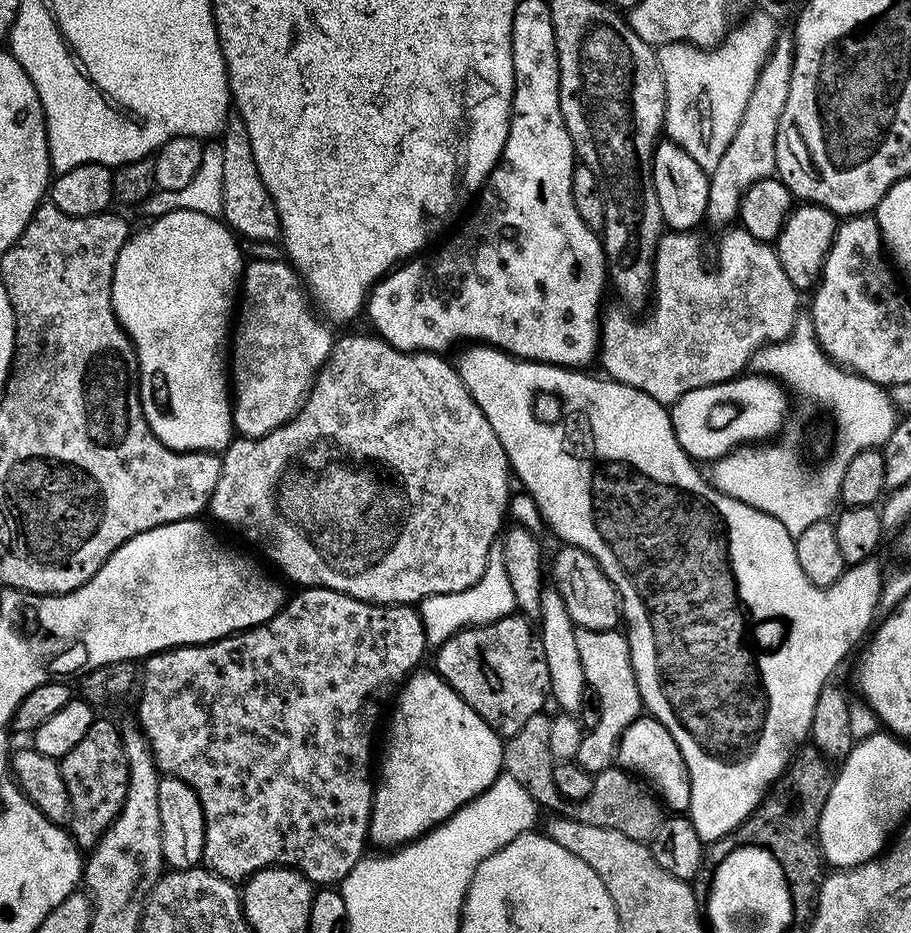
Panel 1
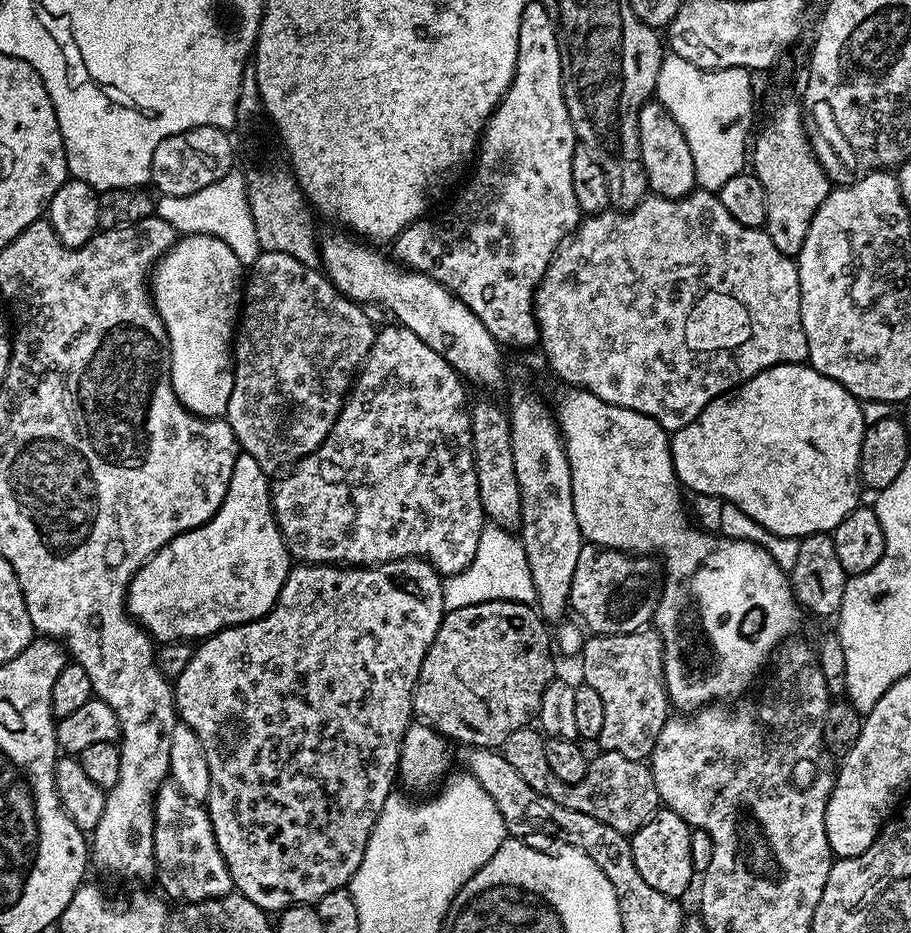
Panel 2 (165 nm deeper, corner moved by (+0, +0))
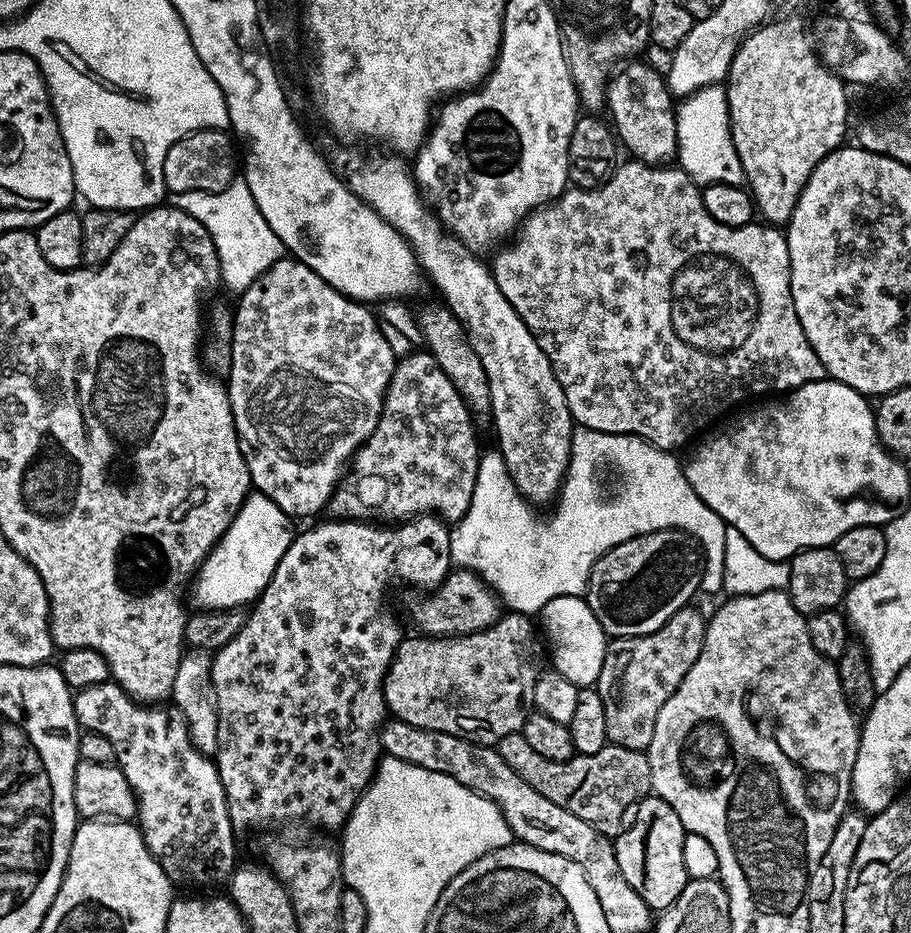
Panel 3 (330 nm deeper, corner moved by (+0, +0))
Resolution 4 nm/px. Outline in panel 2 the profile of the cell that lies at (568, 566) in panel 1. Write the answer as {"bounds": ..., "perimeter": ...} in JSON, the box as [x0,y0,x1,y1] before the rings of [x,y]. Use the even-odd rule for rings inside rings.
{"bounds":[568,542,656,636],"perimeter":[[[588,542],[578,554],[578,566],[574,570],[574,582],[570,586],[570,598],[568,599],[571,611],[577,612],[579,623],[583,625],[589,633],[597,636],[629,636],[632,632],[641,631],[644,624],[653,619],[656,615],[655,603],[635,604],[628,597],[628,584],[637,584],[644,588],[652,580],[653,561],[648,558],[633,558],[627,552],[613,552],[611,550],[601,550],[597,545]]]}

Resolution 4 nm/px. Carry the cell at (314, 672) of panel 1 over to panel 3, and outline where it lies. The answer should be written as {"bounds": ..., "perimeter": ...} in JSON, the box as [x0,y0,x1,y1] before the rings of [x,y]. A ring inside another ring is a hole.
{"bounds":[212,514,454,830],"perimeter":[[[435,514],[413,516],[391,526],[377,526],[372,522],[351,518],[328,518],[325,524],[320,524],[317,528],[308,528],[301,536],[300,533],[293,535],[286,554],[282,554],[282,562],[278,562],[278,570],[274,570],[264,593],[248,612],[248,621],[212,659],[212,680],[218,710],[218,746],[214,753],[214,761],[221,776],[222,786],[225,787],[233,829],[272,830],[277,827],[275,824],[288,824],[291,820],[309,820],[312,824],[325,824],[328,828],[340,830],[348,823],[348,815],[376,777],[376,768],[382,759],[381,729],[389,715],[384,701],[384,679],[402,639],[400,624],[396,621],[395,614],[388,612],[387,606],[384,605],[388,583],[397,576],[408,584],[417,584],[418,587],[424,588],[420,590],[431,590],[439,586],[454,568],[450,554],[451,537],[449,525]]]}

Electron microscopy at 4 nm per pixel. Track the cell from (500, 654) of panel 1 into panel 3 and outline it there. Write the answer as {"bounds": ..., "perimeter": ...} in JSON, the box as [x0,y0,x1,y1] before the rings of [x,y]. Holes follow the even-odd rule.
{"bounds":[384,611,546,746],"perimeter":[[[509,611],[490,627],[465,636],[412,634],[409,640],[408,637],[401,639],[384,679],[384,701],[389,713],[422,730],[438,730],[489,746],[499,745],[506,734],[521,731],[532,708],[534,682],[538,682],[546,664],[546,648],[538,635],[537,625],[535,628],[528,620],[531,619],[525,613]]]}

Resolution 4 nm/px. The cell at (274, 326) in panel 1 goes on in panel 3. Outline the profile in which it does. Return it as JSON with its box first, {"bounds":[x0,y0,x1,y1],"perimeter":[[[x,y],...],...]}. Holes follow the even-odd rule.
{"bounds":[226,258,398,518],"perimeter":[[[281,258],[274,266],[270,266],[270,270],[262,273],[245,292],[239,293],[237,300],[240,301],[237,302],[236,308],[234,307],[232,317],[232,343],[226,369],[226,387],[232,407],[232,417],[236,423],[236,436],[240,440],[240,449],[250,470],[252,487],[255,491],[266,494],[266,498],[275,502],[289,518],[312,516],[320,511],[323,513],[327,509],[328,501],[332,499],[337,484],[345,475],[352,457],[374,434],[378,426],[384,409],[384,393],[388,391],[388,383],[396,369],[398,356],[392,353],[392,344],[384,337],[385,329],[381,327],[378,320],[376,325],[375,318],[364,309],[367,307],[363,303],[334,290],[334,286],[318,278],[318,274],[314,274],[314,270],[310,270],[310,266],[306,266],[301,260]]]}

